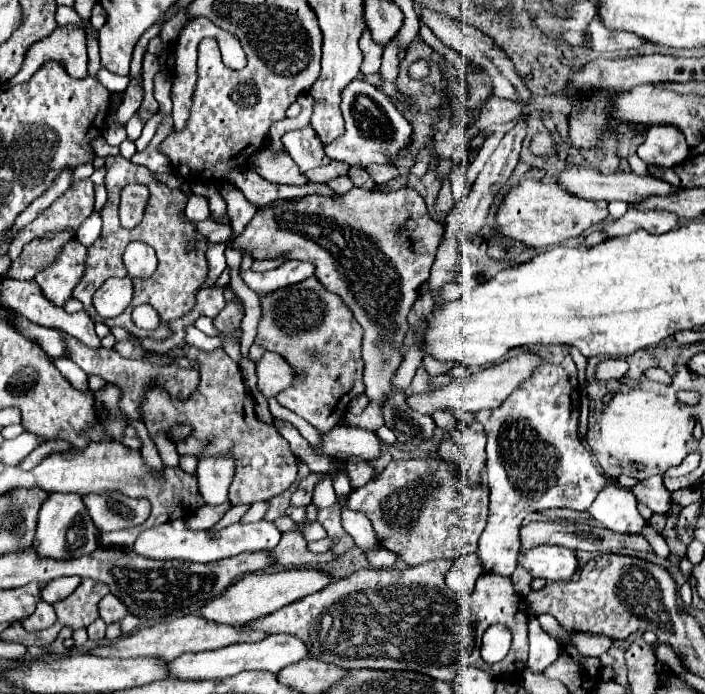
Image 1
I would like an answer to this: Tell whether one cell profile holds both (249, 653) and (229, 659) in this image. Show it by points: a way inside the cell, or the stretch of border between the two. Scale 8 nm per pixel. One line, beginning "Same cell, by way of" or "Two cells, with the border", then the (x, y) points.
Same cell, by way of (238, 655)

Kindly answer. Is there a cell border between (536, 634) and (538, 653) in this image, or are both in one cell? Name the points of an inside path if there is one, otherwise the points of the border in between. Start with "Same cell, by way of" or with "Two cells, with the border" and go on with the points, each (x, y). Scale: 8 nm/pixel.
Same cell, by way of (536, 644)

